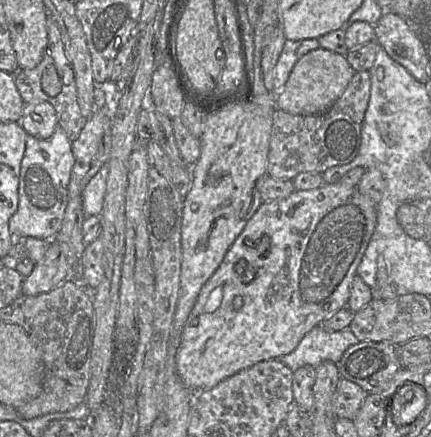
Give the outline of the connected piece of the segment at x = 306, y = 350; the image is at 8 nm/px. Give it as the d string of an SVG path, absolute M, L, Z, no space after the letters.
M321 324L308 332L291 353L275 359L281 360L293 372L305 365L317 367L324 361L337 364L345 351L359 342L349 328L328 332Z

